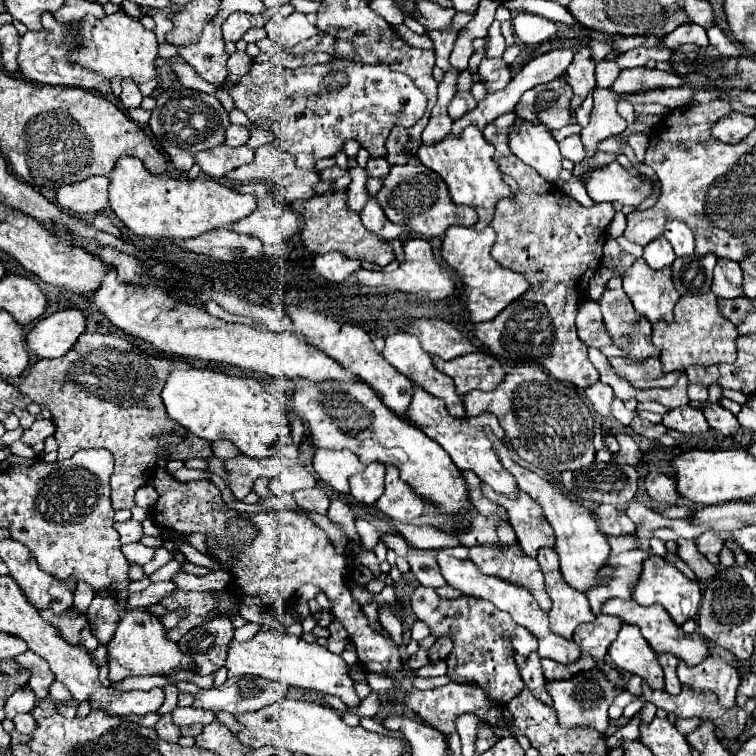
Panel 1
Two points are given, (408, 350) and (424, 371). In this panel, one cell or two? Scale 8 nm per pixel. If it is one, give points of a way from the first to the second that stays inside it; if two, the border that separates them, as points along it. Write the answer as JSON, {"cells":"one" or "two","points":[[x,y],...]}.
{"cells":"one","points":[[417,361]]}

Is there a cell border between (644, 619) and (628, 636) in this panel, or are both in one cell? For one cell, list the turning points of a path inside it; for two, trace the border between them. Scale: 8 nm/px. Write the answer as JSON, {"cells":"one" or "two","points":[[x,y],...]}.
{"cells":"two","points":[[624,622],[638,627],[647,643],[649,643],[649,647],[658,656]]}

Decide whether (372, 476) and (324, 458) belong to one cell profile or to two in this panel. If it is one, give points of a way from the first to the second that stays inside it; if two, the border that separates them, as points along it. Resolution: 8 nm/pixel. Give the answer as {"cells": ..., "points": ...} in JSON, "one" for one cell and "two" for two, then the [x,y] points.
{"cells":"two","points":[[349,495],[349,479],[353,475],[358,475],[359,473],[362,473],[365,470],[366,466]]}

